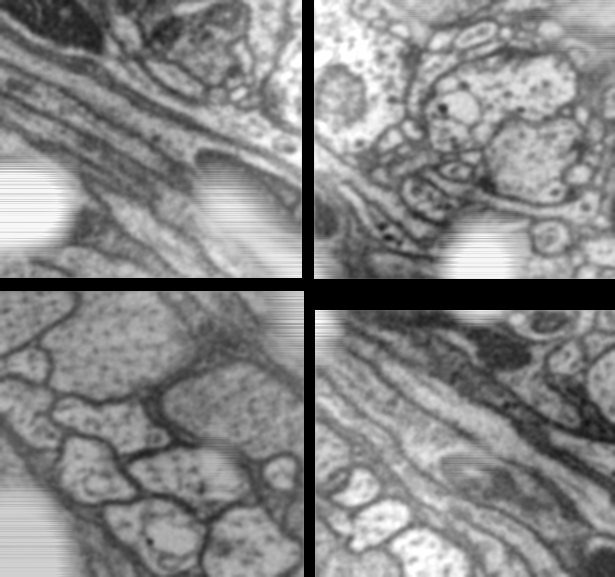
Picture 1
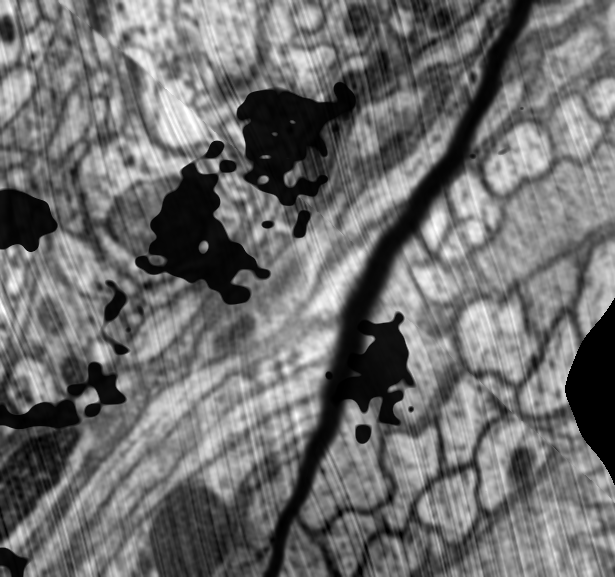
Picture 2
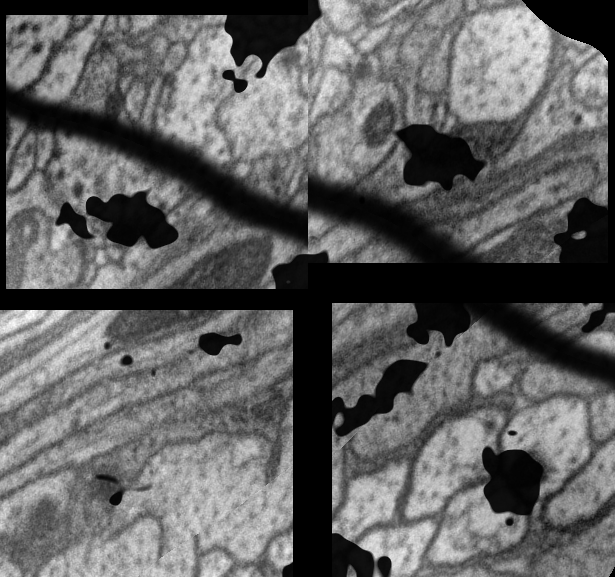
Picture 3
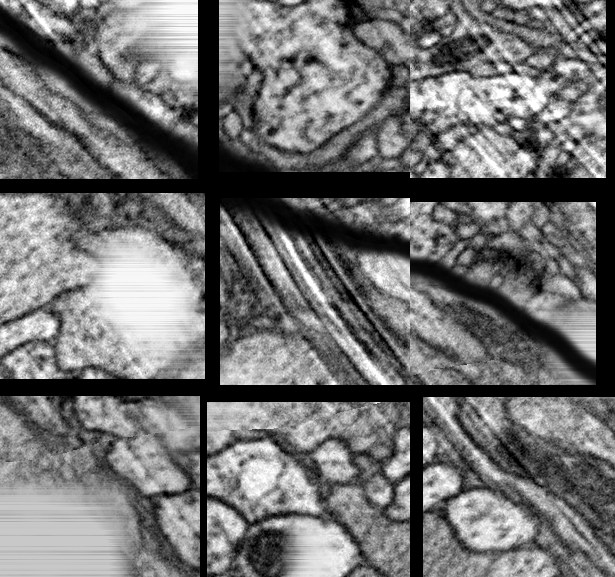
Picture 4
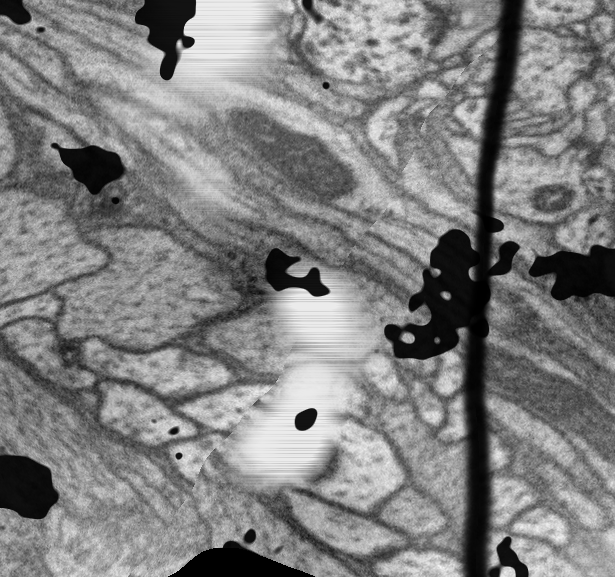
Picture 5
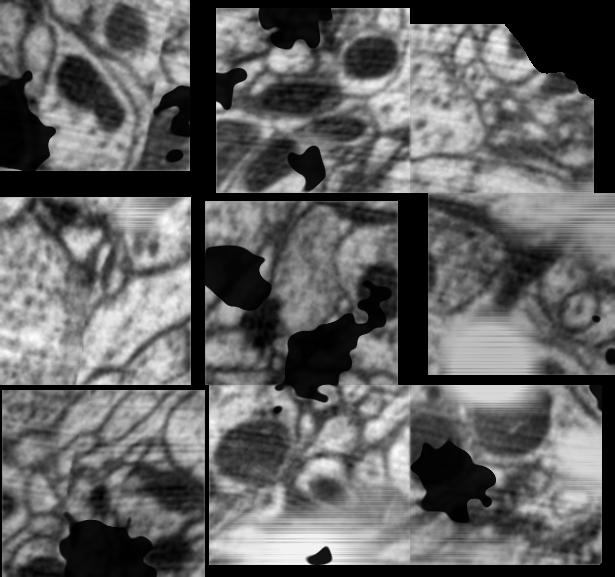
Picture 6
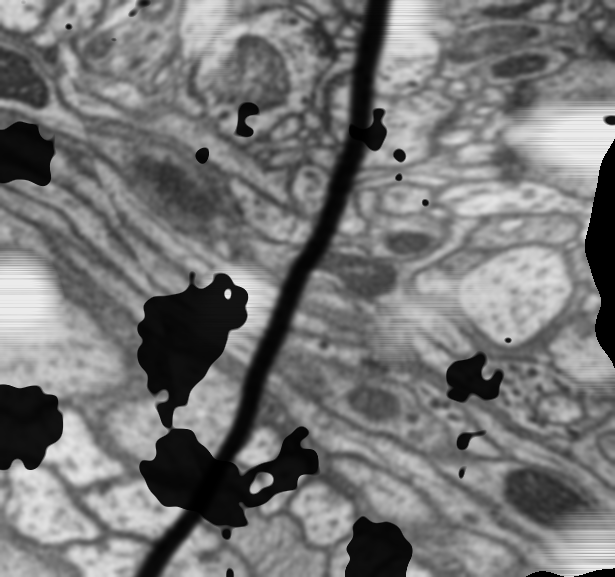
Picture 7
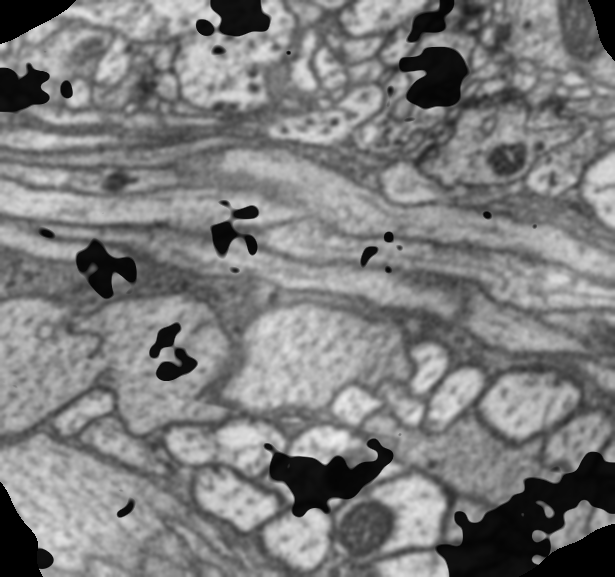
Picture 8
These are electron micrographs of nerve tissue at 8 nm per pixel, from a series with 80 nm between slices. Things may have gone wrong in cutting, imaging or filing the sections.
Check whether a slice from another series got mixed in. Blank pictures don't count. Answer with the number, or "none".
6

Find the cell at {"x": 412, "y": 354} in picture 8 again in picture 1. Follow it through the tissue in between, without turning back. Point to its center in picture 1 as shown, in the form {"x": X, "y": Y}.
{"x": 362, "y": 486}

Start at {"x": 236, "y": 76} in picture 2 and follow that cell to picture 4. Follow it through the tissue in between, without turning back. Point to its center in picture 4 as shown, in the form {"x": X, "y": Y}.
{"x": 490, "y": 164}

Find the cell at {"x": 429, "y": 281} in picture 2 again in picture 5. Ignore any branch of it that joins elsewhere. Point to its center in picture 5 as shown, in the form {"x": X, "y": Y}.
{"x": 380, "y": 372}

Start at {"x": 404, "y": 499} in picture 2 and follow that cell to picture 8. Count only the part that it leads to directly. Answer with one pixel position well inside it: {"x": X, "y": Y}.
{"x": 248, "y": 448}

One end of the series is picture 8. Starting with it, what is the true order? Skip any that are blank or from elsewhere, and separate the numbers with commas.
8, 4, 5, 3, 1, 7, 2

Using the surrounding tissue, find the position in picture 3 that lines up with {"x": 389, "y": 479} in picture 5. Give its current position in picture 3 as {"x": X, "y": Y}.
{"x": 580, "y": 404}

